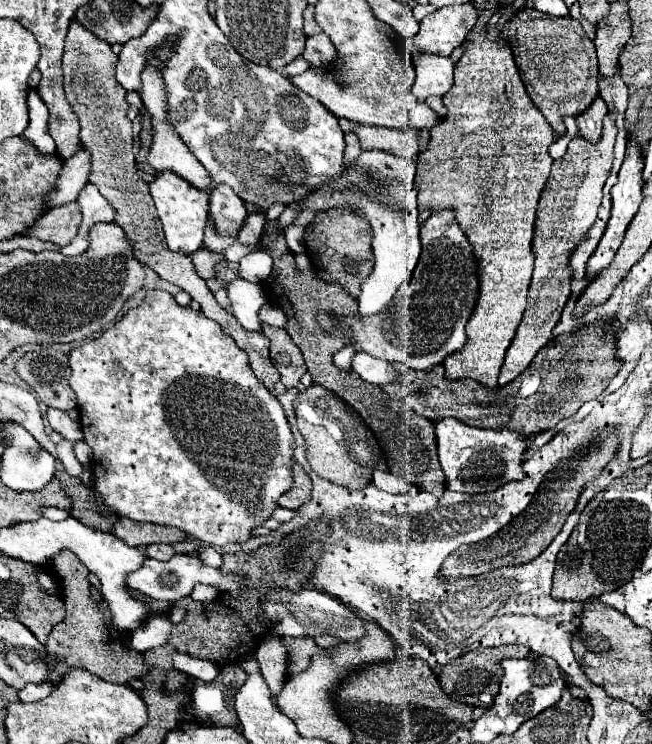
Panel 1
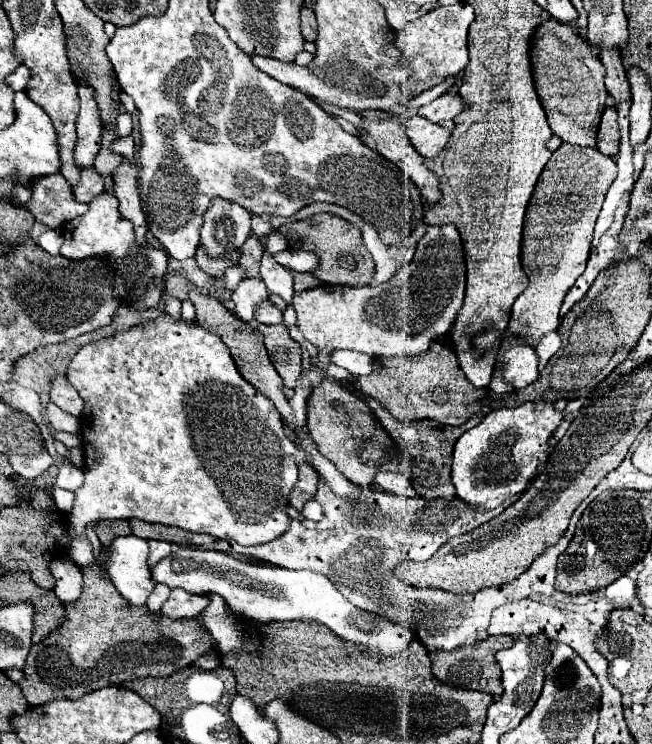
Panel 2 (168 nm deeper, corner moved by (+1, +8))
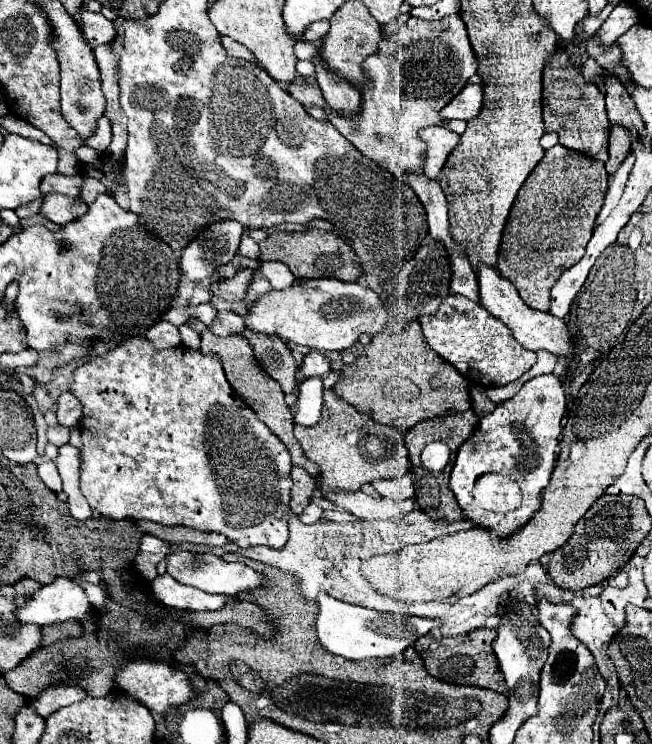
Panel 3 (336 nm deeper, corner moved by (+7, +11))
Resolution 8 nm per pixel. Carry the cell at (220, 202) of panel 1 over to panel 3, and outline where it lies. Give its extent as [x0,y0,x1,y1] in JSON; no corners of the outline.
[176,220,244,306]

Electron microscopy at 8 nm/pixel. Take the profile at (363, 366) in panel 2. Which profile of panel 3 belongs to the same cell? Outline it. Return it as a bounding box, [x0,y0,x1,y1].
[298,350,330,382]

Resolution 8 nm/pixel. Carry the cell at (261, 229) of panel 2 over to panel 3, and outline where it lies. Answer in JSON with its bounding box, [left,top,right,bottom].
[238,236,260,258]

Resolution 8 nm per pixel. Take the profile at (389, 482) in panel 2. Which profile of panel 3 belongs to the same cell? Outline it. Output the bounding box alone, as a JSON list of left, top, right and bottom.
[372,472,414,502]

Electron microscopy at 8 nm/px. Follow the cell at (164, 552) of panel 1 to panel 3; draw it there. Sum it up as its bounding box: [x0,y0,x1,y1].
[134,534,170,580]

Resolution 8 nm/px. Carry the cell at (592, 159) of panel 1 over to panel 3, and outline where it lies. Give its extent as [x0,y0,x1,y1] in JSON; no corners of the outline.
[496,144,608,312]

